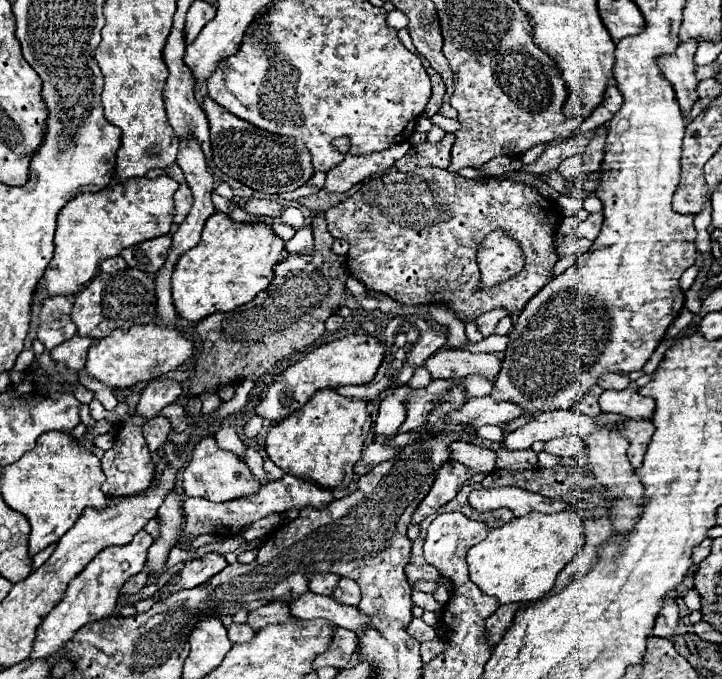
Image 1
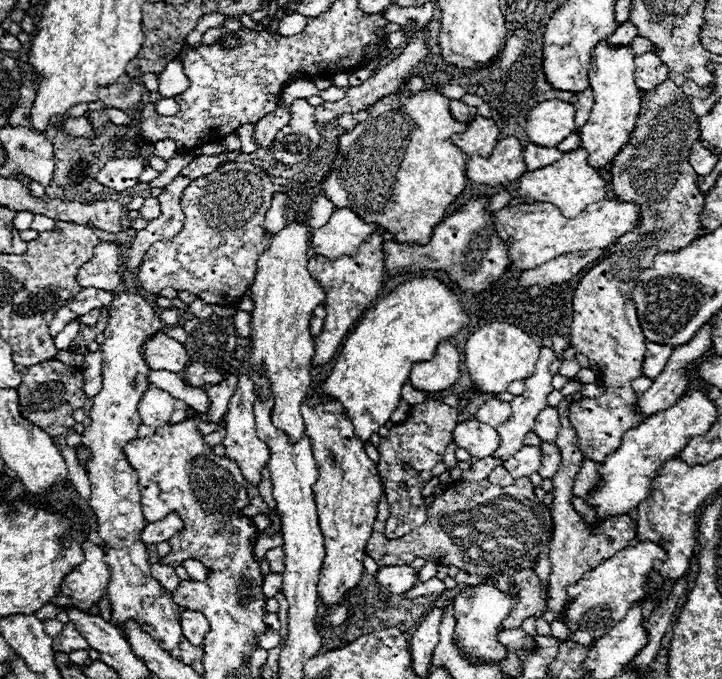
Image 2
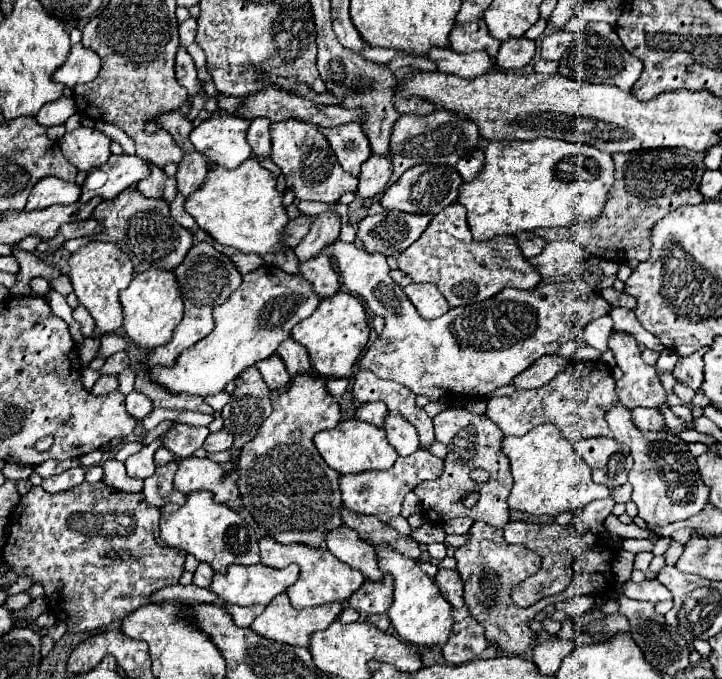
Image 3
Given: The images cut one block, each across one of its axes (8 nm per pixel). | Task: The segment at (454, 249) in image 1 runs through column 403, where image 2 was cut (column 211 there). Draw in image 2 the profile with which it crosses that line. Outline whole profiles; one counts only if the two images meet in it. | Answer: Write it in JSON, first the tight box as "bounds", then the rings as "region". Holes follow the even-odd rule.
{"bounds":[138,162,274,304],"region":[[[224,162],[212,174],[192,180],[182,192],[182,208],[186,212],[184,230],[166,242],[156,242],[144,254],[144,262],[138,270],[138,280],[144,290],[158,294],[162,288],[174,290],[188,290],[202,298],[208,304],[222,304],[226,298],[242,298],[256,276],[256,262],[260,254],[266,252],[270,246],[270,236],[264,236],[262,224],[264,214],[274,196],[274,184],[270,176],[254,164],[240,164],[240,162]]]}

